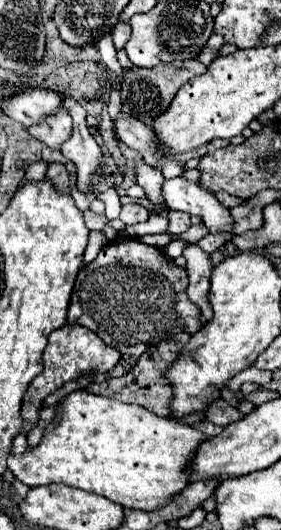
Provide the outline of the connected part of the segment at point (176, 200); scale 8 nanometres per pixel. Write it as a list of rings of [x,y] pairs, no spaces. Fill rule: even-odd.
[[[175,177],[175,179],[165,181],[163,197],[165,197],[169,209],[177,209],[177,211],[201,217],[201,221],[209,229],[209,233],[229,235],[229,239],[223,245],[229,251],[235,249],[235,245],[231,241],[235,221],[231,217],[229,207],[219,203],[215,193],[203,189],[199,183],[191,183],[183,177]]]

